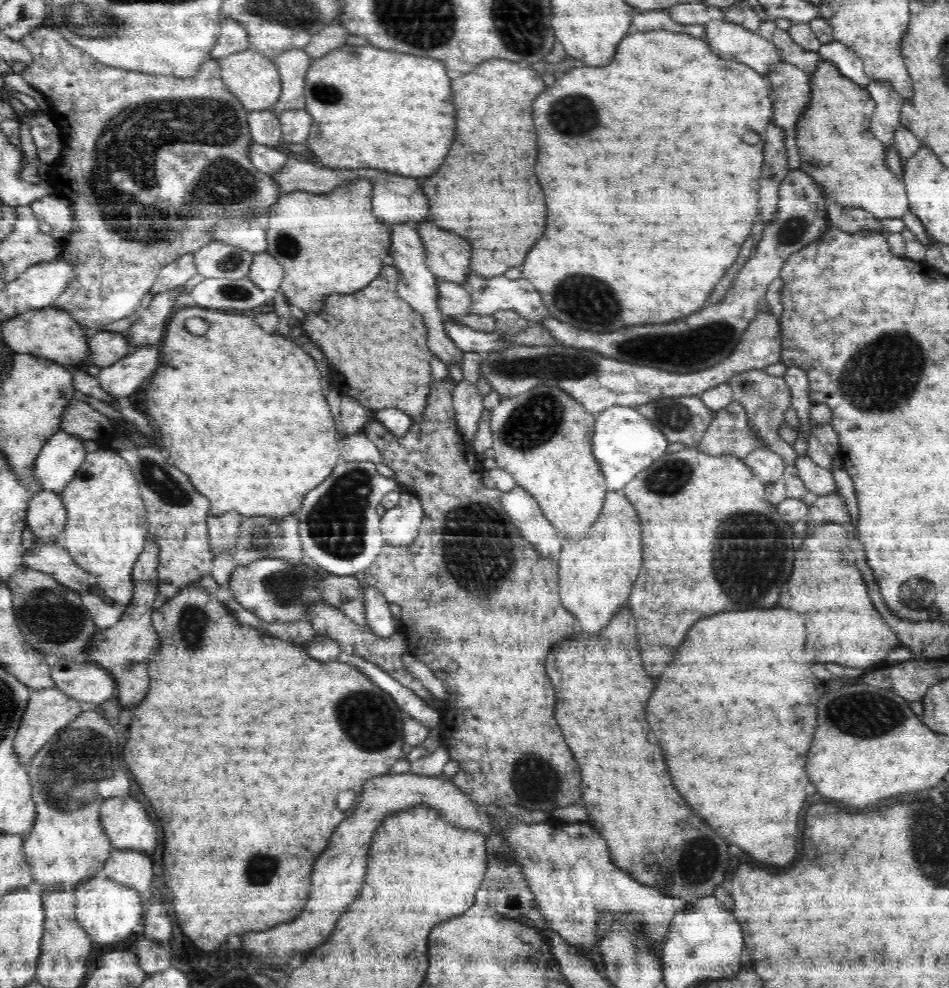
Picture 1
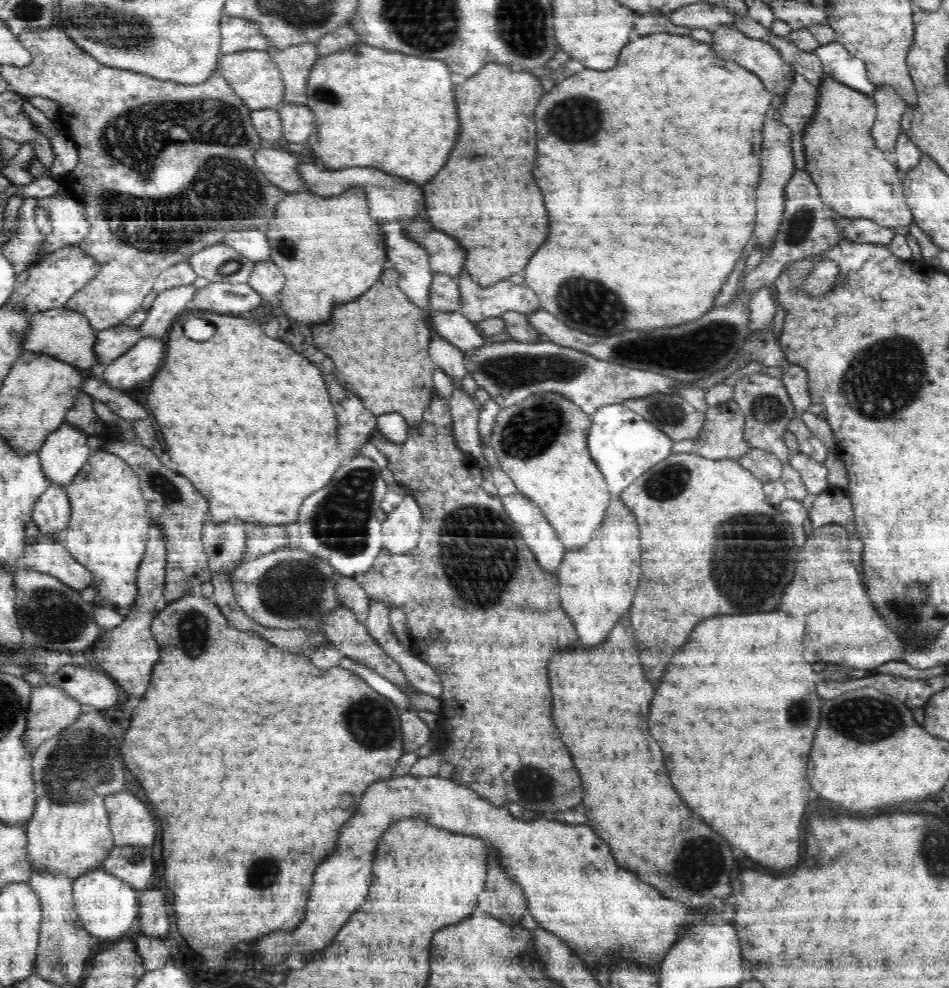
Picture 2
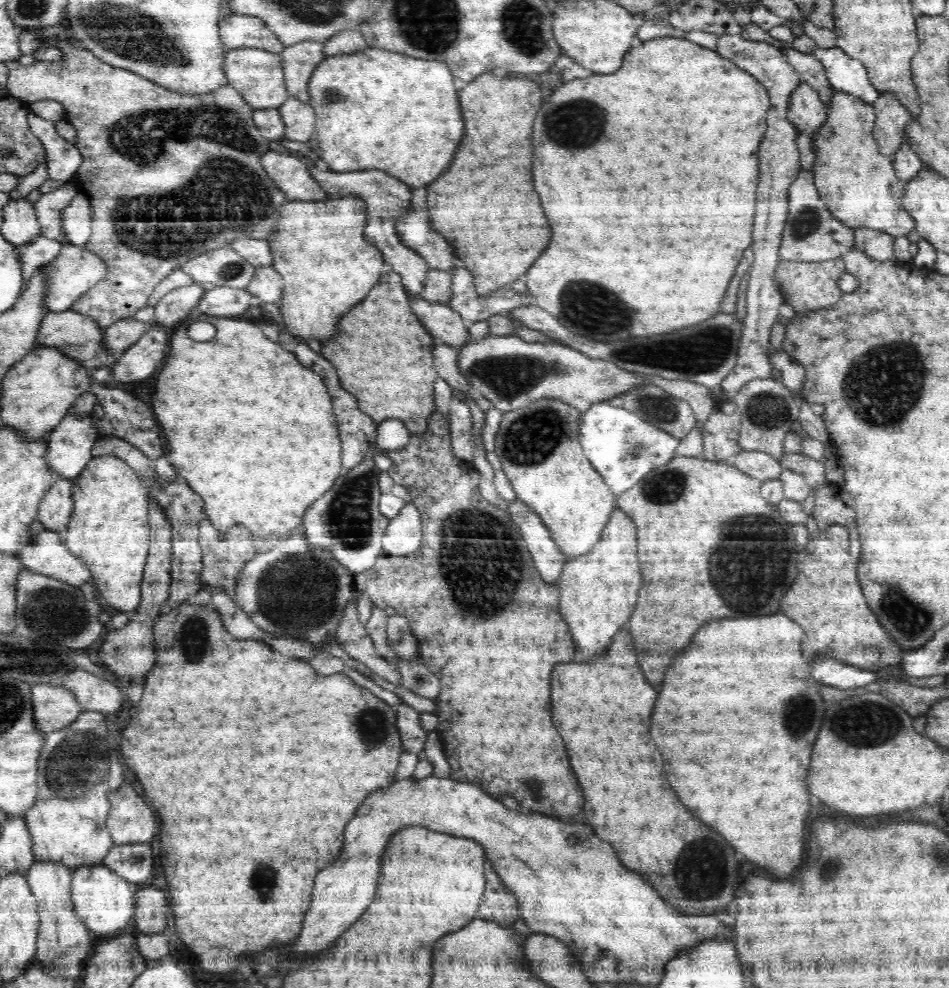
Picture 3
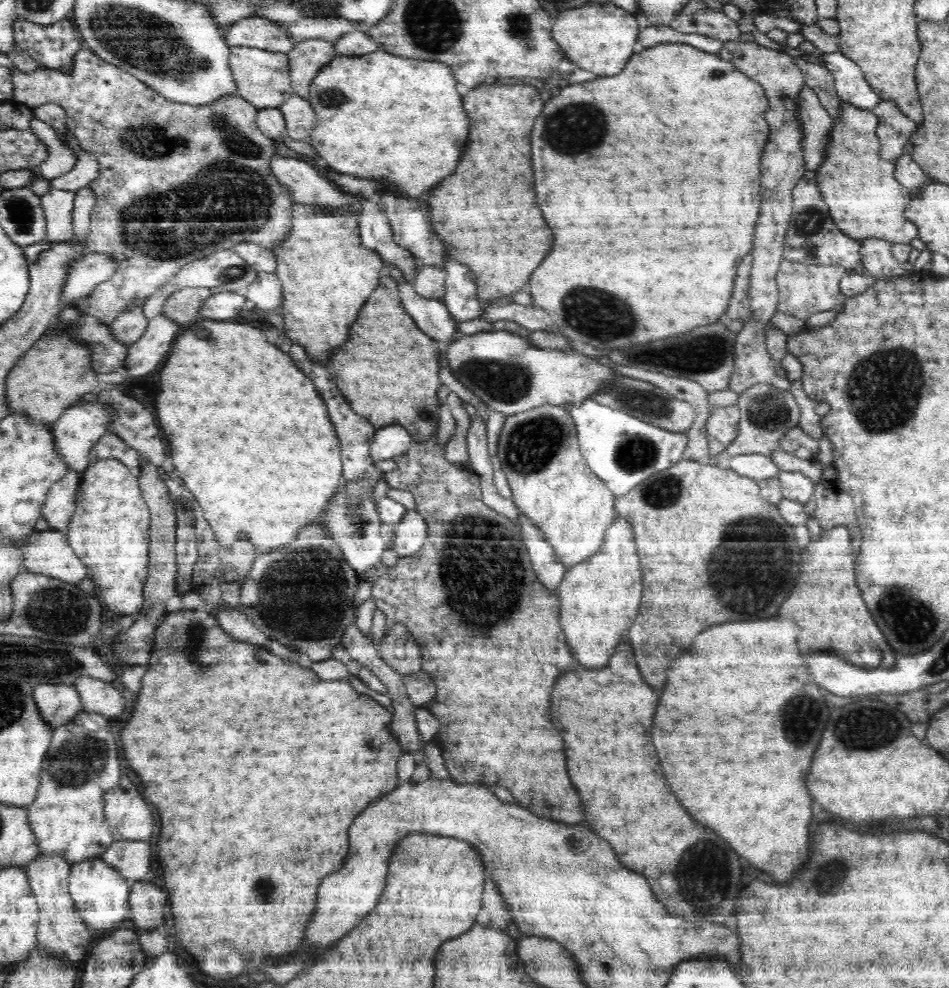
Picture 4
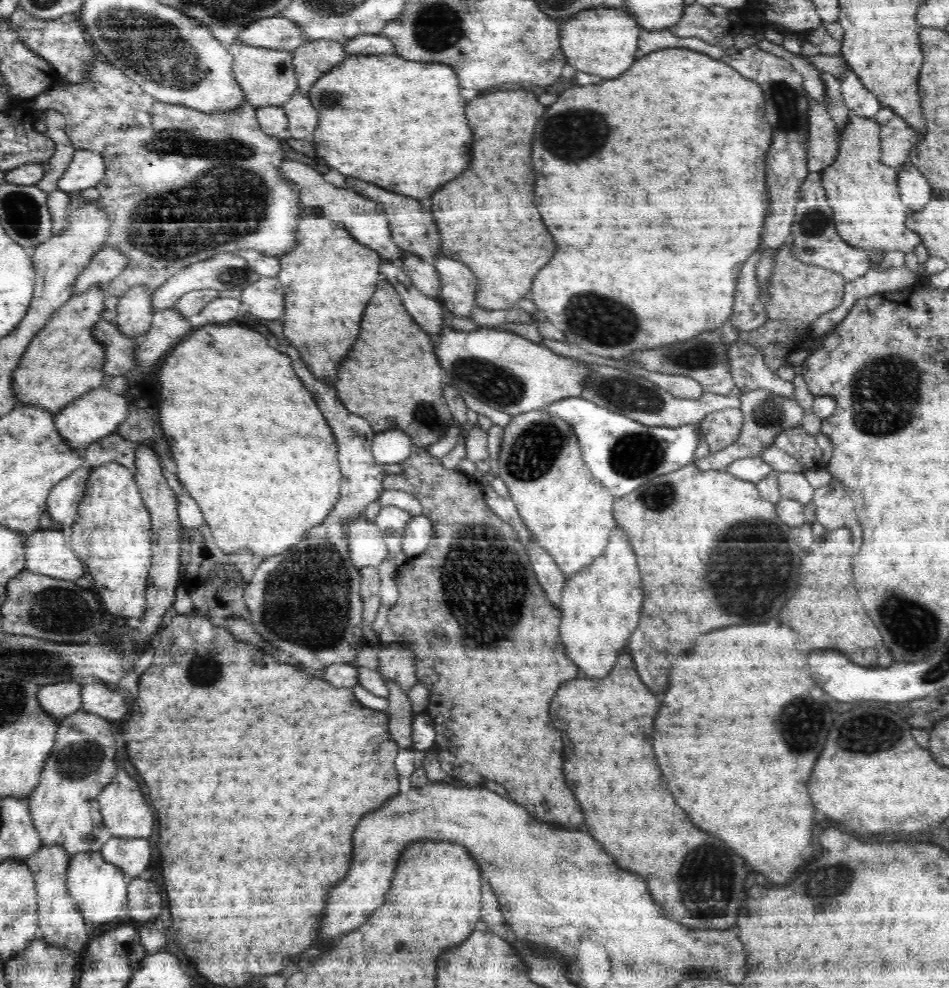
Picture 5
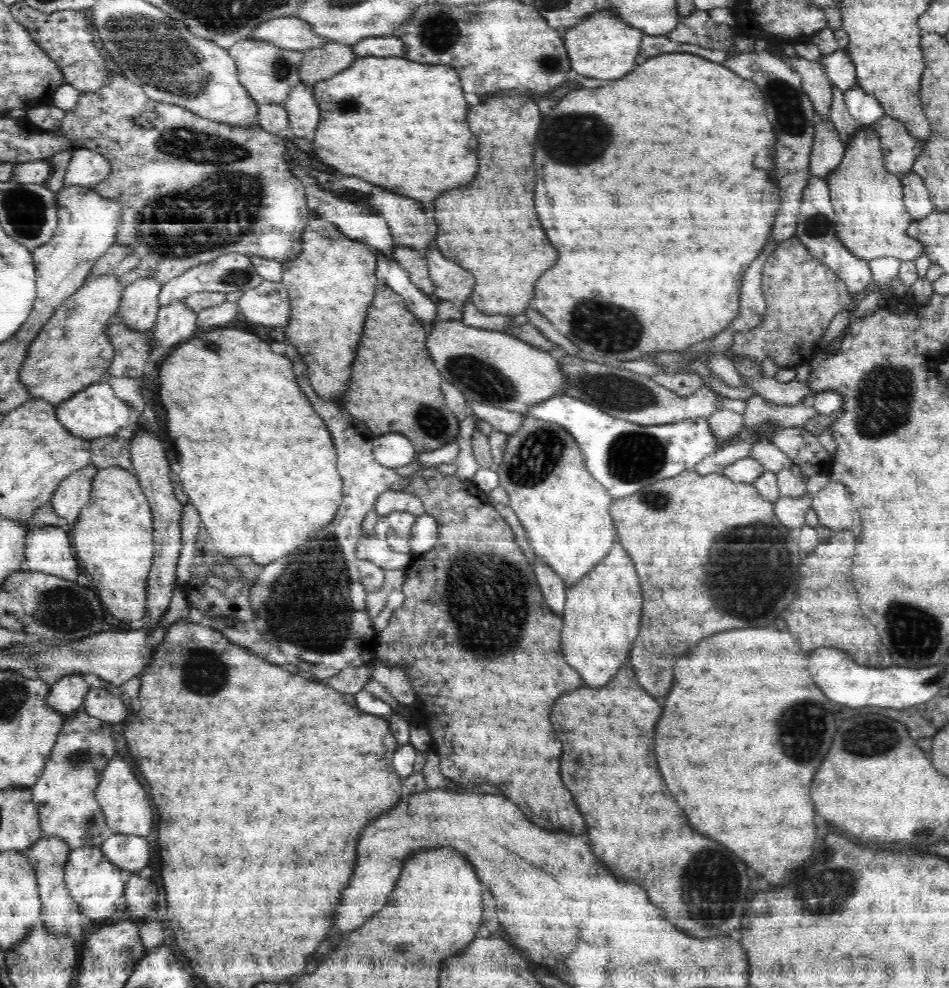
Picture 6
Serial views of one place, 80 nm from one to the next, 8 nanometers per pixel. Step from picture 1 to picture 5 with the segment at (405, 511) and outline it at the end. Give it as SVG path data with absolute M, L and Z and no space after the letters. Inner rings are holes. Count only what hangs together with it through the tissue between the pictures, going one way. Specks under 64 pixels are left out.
M424 514L412 515L401 538L402 558L418 555L428 548L430 540L432 540L432 523Z

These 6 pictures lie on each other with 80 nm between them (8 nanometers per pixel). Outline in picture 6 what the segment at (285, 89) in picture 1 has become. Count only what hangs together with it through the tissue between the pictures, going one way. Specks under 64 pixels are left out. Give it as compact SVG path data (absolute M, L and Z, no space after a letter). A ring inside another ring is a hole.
M328 41L320 48L304 50L304 60L300 62L300 82L313 86L319 80L326 80L337 72L348 68L358 56L352 51L352 45Z

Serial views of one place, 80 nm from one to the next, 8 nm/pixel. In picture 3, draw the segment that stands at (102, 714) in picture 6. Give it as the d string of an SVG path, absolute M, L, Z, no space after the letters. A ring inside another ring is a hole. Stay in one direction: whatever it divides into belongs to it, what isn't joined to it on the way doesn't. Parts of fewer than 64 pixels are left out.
M74 670L62 678L62 686L75 694L84 711L116 712L124 706L124 690L109 676L96 676L84 670Z

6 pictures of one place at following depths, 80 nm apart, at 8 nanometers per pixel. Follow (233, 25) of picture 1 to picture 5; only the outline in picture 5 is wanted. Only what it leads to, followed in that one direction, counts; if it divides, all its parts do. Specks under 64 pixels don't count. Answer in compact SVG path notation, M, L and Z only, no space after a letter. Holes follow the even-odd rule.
M280 16L250 21L241 26L235 37L235 42L244 45L290 52L311 41L295 24Z

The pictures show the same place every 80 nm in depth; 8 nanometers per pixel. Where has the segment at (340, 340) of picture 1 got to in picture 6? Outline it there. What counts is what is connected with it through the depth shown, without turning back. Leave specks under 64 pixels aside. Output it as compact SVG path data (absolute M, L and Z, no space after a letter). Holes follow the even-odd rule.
M379 284L372 306L368 310L368 320L364 326L364 336L358 348L358 358L352 368L352 382L343 399L343 407L350 416L362 421L375 437L398 432L409 438L417 453L438 450L459 435L457 416L448 408L441 391L443 376L435 367L427 351L428 328L406 307L404 299L388 286Z

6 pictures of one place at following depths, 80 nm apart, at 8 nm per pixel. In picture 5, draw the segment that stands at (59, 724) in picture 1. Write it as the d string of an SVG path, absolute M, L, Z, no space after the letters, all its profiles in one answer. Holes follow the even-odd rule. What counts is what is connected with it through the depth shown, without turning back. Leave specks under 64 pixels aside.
M71 680L41 686L36 696L45 714L56 720L62 720L68 715L83 710L82 688L82 684L78 681Z

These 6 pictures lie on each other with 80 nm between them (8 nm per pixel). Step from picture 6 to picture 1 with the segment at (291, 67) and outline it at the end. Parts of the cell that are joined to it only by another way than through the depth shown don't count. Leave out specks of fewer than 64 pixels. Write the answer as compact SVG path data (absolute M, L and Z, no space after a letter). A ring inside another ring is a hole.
M244 50L218 59L221 79L228 91L242 103L248 112L271 109L281 94L281 80L276 63L256 51Z

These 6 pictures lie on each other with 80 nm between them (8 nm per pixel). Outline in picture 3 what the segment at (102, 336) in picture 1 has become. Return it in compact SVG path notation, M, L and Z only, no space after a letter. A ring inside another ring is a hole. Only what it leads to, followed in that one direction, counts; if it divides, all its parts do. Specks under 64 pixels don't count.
M134 317L120 319L102 332L105 350L114 354L127 351L149 329L149 324Z

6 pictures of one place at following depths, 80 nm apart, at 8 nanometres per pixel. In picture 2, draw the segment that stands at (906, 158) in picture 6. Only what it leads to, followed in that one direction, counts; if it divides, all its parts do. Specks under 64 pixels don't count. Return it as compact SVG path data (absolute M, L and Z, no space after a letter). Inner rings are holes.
M887 84L876 85L872 98L876 105L876 118L871 129L871 136L880 150L893 156L898 136L902 132L902 116L908 105L895 89Z

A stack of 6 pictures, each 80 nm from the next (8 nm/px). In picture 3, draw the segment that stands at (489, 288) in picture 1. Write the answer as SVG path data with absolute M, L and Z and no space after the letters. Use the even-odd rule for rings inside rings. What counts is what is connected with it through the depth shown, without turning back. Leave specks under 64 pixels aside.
M462 266L452 272L452 296L449 307L459 313L464 324L488 320L491 316L513 311L519 306L534 304L531 295L517 293L511 286L498 288L486 297L477 293L473 277L469 270Z

